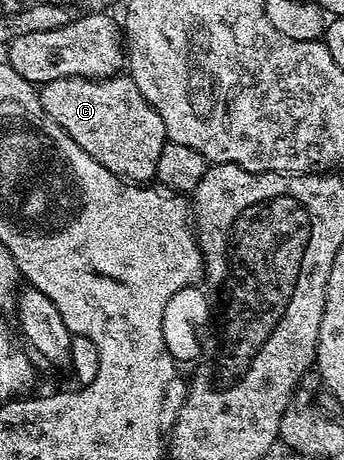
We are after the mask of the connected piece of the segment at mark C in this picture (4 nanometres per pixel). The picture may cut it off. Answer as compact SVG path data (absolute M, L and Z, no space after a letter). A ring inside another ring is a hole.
M131 76L58 78L43 85L39 94L49 118L58 122L58 126L62 126L62 130L66 130L90 158L102 162L106 170L128 182L148 182L155 177L162 146L169 143L169 138L166 126L162 126L162 118L158 118L154 106L142 98L142 90L138 90Z

